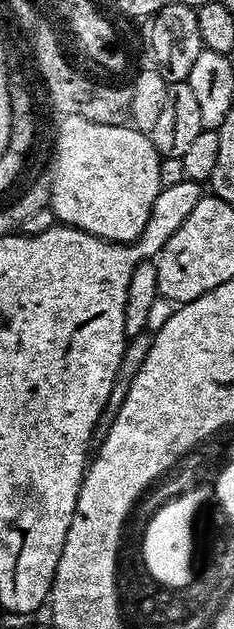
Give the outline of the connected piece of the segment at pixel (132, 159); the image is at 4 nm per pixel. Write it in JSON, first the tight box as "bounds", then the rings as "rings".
{"bounds":[50,116,162,243],"rings":[[[65,116],[60,125],[60,130],[56,133],[56,166],[50,169],[52,174],[52,199],[50,208],[56,214],[56,220],[61,225],[71,225],[74,229],[81,229],[95,237],[101,237],[103,241],[119,241],[121,243],[131,243],[139,239],[146,223],[150,219],[150,211],[154,207],[154,199],[161,191],[160,183],[160,162],[162,160],[156,148],[152,146],[152,138],[149,134],[140,133],[137,129],[128,125],[103,125],[94,123],[90,119],[81,117]]]}

